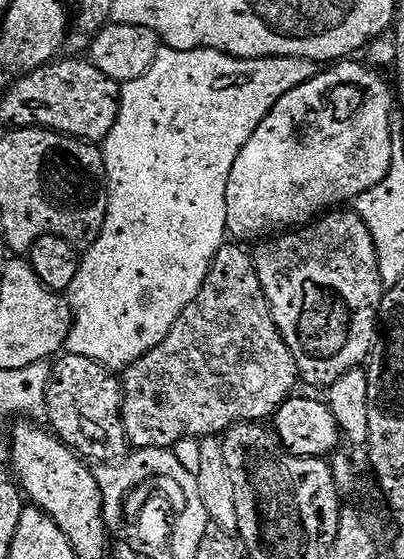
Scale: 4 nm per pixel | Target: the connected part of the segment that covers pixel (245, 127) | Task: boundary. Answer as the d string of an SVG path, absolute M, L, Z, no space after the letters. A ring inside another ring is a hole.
M160 48L155 51L154 61L150 69L142 76L138 76L134 80L123 83L120 86L120 111L116 117L114 128L110 128L110 132L104 137L102 149L104 152L104 167L106 168L106 176L108 177L108 211L104 217L104 223L100 229L98 240L92 246L87 247L83 251L80 267L78 268L78 276L74 276L74 284L70 284L70 288L66 291L66 297L72 306L72 330L69 332L66 345L67 353L77 354L78 356L86 356L90 360L100 362L107 366L113 372L123 371L129 366L133 366L146 352L150 352L158 344L162 344L166 340L166 336L172 331L172 325L178 320L178 316L182 316L182 312L191 304L198 296L198 292L202 288L202 284L208 279L208 273L212 267L212 261L216 258L219 250L226 245L226 235L228 234L228 225L226 224L226 184L230 180L230 172L234 168L234 160L238 160L238 152L242 152L242 148L246 144L246 140L250 140L250 136L254 136L254 132L262 124L262 120L266 120L266 116L274 108L274 104L278 104L278 100L282 100L282 96L286 96L286 92L290 92L294 88L298 88L302 84L306 84L310 79L316 77L318 73L317 63L311 62L308 58L235 58L229 54L223 54L221 50L173 50L171 48ZM102 332L110 332L116 334L116 342L96 342L96 334Z

